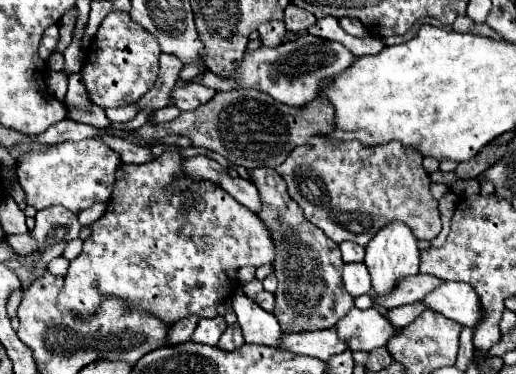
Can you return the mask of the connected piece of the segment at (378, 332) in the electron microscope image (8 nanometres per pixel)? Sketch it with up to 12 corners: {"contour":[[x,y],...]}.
{"contour":[[374,307],[336,323],[350,351],[386,347],[398,329]]}

